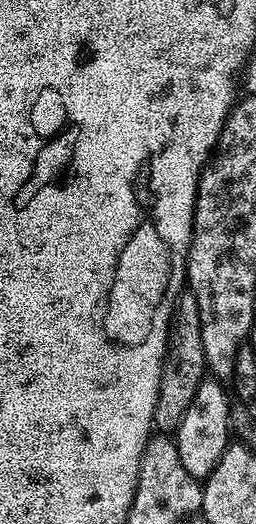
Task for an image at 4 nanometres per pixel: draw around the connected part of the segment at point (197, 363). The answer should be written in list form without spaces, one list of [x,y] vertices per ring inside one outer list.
[[[183,294],[175,306],[175,314],[171,322],[167,357],[163,360],[161,386],[157,398],[154,431],[159,434],[173,434],[181,426],[181,418],[185,418],[185,410],[189,410],[189,402],[193,402],[193,394],[197,394],[208,375],[207,359],[201,342],[201,318],[197,310],[195,297]]]

